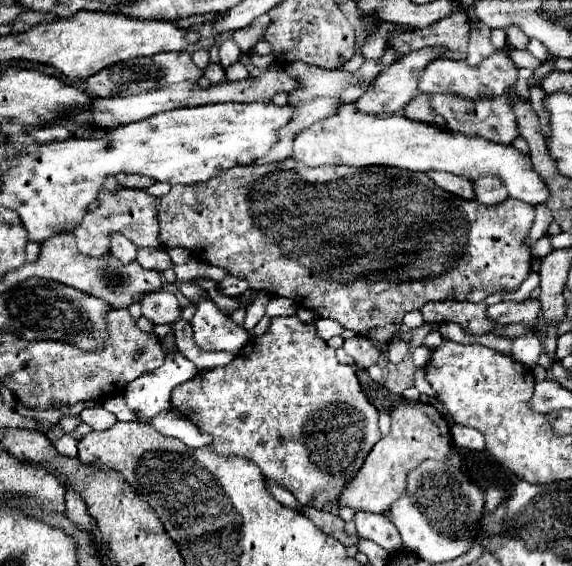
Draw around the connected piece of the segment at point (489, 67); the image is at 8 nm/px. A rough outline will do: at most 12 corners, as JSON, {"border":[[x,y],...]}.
{"border":[[503,52],[479,66],[433,60],[419,92],[497,98],[517,80]]}

